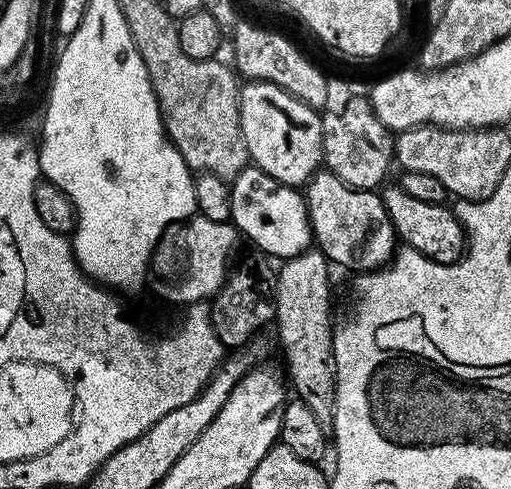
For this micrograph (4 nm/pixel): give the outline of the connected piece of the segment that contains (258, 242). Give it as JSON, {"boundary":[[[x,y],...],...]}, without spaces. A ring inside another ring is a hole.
{"boundary":[[[251,164],[238,177],[231,179],[233,226],[260,250],[273,254],[276,260],[293,258],[313,245],[312,225],[308,219],[305,195],[295,186],[287,186],[274,176]]]}

